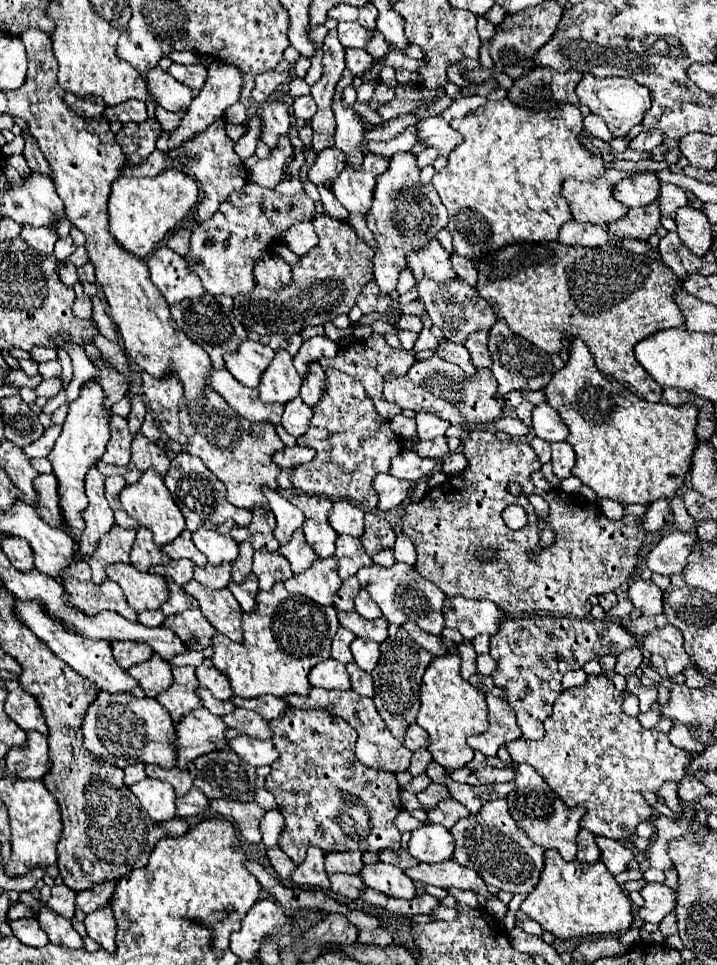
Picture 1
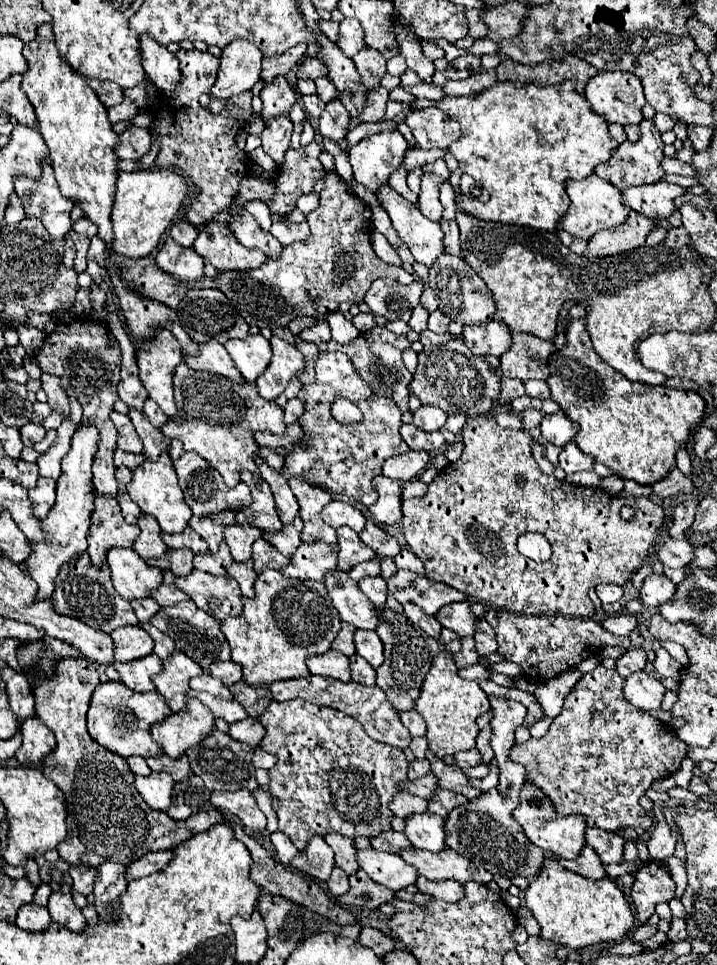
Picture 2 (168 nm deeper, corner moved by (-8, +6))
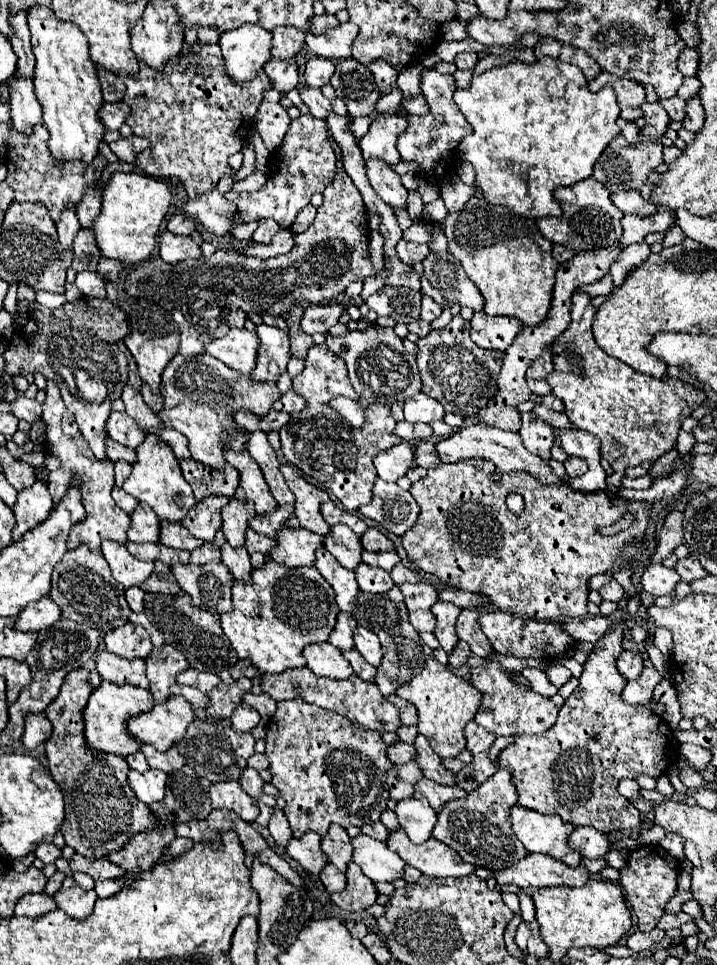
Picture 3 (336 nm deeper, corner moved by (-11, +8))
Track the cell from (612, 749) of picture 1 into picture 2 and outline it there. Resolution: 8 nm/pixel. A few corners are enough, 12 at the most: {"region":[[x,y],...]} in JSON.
{"region":[[574,685],[544,737],[510,749],[558,815],[648,829],[640,797],[688,745],[624,699]]}

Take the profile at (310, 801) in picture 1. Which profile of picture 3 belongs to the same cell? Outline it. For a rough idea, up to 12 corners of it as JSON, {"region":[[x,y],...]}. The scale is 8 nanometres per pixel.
{"region":[[301,697],[267,727],[293,837],[377,823],[381,733]]}

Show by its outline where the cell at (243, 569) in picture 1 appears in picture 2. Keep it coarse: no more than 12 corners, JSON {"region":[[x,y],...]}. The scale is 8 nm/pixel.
{"region":[[248,521],[226,525],[224,539],[234,561],[252,557],[262,531]]}

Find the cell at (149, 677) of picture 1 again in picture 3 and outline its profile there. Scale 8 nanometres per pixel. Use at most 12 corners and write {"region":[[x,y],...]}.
{"region":[[103,651],[97,671],[117,685],[149,687],[143,659]]}

